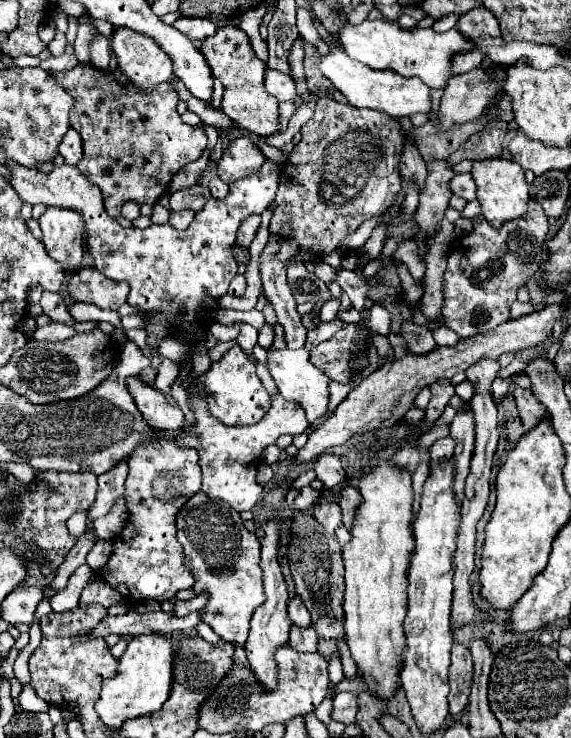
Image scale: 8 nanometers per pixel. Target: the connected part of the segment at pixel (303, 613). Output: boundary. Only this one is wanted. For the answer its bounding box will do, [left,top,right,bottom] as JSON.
[288,596,310,628]

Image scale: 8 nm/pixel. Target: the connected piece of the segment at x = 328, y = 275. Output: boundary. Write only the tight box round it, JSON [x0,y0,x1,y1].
[314,262,336,284]

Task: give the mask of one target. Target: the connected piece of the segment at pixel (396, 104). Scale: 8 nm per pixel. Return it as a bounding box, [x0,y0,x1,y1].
[322,50,430,118]

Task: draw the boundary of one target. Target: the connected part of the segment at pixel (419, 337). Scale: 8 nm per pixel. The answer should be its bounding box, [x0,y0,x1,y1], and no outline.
[400,322,436,356]

